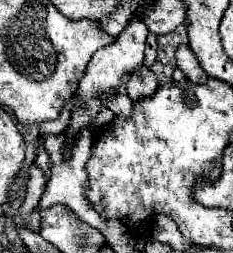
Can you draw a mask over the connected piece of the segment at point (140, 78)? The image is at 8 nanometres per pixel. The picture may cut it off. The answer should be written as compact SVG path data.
M140 64L130 72L130 78L126 84L126 94L132 102L136 102L142 96L152 96L156 92L156 88L158 88L158 80L156 80L154 72L148 66Z

